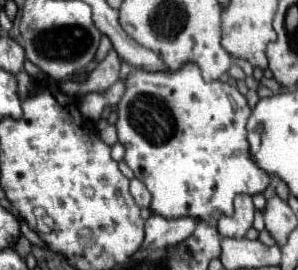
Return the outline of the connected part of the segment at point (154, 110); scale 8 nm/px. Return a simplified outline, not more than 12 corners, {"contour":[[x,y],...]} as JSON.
{"contour":[[195,62],[117,104],[151,210],[217,226],[263,192],[247,98]]}

